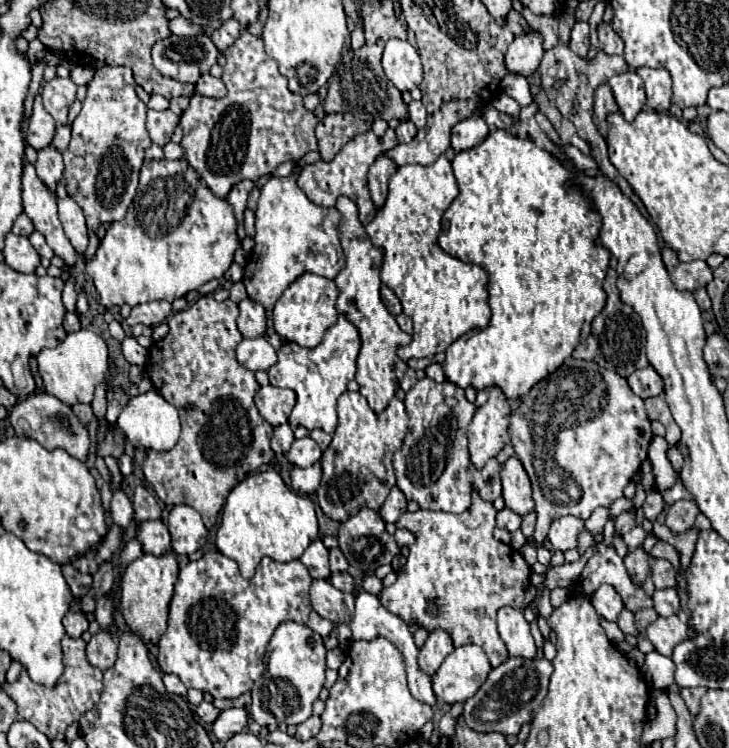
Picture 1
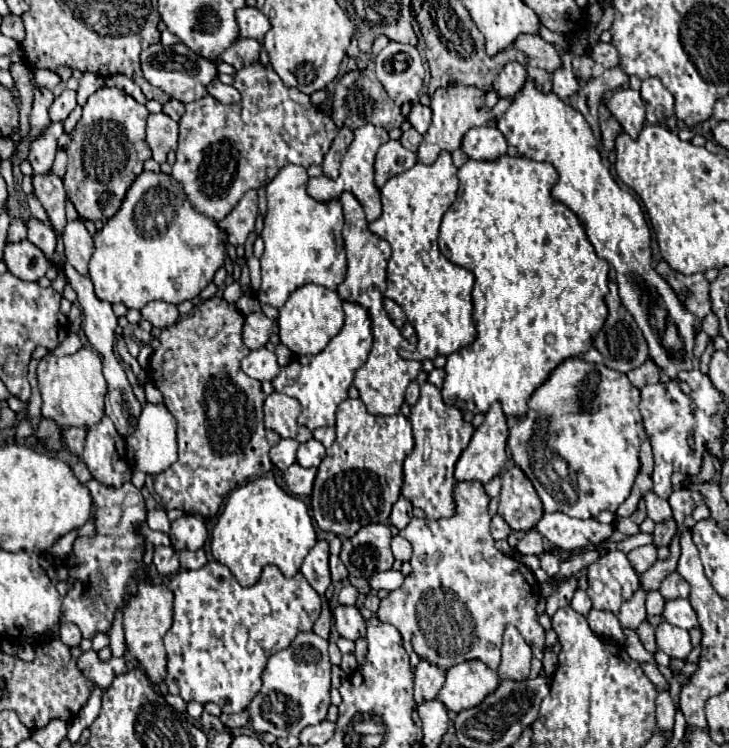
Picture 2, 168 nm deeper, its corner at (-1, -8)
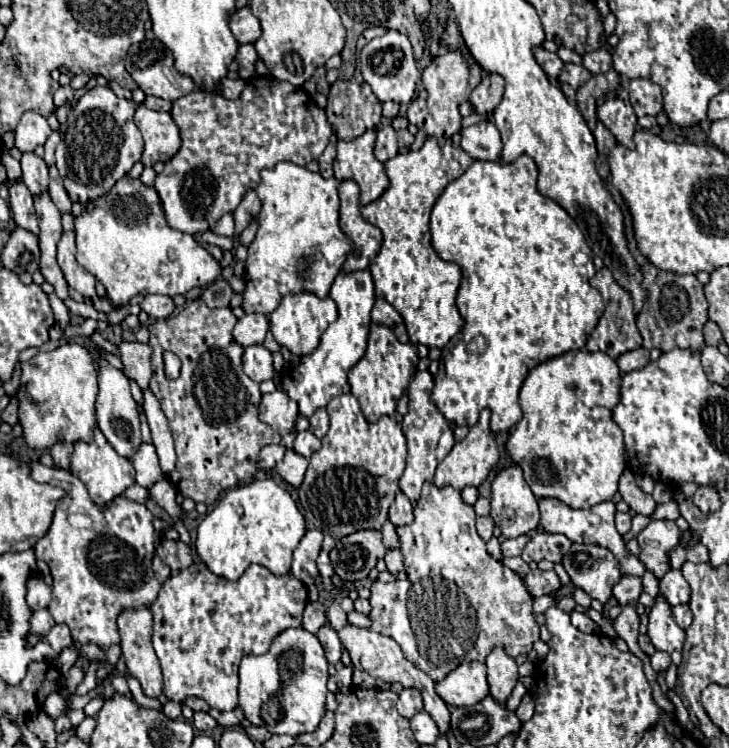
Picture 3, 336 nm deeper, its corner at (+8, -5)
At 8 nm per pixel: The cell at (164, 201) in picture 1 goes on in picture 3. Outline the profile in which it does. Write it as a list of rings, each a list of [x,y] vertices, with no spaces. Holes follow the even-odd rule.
[[[129,176],[117,180],[117,184],[105,194],[87,204],[81,216],[75,218],[75,238],[77,238],[77,262],[91,272],[105,288],[107,298],[113,308],[123,308],[137,294],[187,294],[191,288],[203,288],[211,284],[219,274],[221,266],[191,234],[181,234],[165,226],[165,216],[161,214],[161,200],[155,188],[141,184]]]

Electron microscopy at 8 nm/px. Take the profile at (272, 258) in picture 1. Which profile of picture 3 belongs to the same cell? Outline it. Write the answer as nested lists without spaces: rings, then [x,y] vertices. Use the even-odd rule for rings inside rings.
[[[279,162],[273,170],[261,172],[257,194],[263,208],[259,212],[257,236],[247,250],[243,276],[247,288],[241,306],[247,314],[271,314],[287,294],[311,292],[319,298],[327,298],[345,256],[329,264],[321,246],[329,244],[333,238],[347,242],[347,236],[339,228],[337,186],[337,178],[327,180],[321,174],[309,172],[305,166],[297,166],[293,162]]]

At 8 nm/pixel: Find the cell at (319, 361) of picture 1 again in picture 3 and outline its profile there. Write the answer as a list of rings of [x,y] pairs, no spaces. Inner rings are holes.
[[[369,270],[357,272],[339,272],[331,292],[331,300],[337,304],[339,318],[325,330],[317,350],[309,356],[301,358],[301,364],[295,368],[285,368],[281,372],[281,388],[299,404],[301,416],[311,416],[313,410],[327,406],[331,398],[342,394],[342,388],[347,384],[347,374],[365,354],[367,336],[371,326],[371,308],[375,302],[375,288]]]

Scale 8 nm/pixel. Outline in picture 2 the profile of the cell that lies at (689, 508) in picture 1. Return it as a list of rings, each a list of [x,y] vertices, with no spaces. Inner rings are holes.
[[[676,531],[672,543],[670,543],[670,557],[664,559],[664,561],[656,561],[646,573],[640,575],[640,585],[642,589],[650,591],[650,589],[658,589],[662,579],[676,571],[676,565],[678,565],[678,559],[680,559],[680,531]]]

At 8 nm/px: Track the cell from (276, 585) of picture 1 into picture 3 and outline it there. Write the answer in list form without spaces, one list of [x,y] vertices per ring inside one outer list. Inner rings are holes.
[[[197,562],[171,578],[161,586],[157,600],[151,606],[153,614],[153,648],[163,668],[165,696],[173,702],[183,702],[187,696],[203,698],[211,708],[233,710],[237,708],[237,666],[245,654],[265,654],[271,640],[287,628],[301,626],[301,614],[307,604],[307,588],[293,574],[273,576],[259,564],[247,568],[237,582],[227,582],[207,570],[203,562]]]

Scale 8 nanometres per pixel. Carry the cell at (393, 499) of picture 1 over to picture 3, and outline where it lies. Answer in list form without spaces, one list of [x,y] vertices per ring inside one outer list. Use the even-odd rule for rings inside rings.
[[[399,492],[391,510],[389,510],[389,520],[395,524],[395,526],[405,526],[405,524],[411,524],[413,522],[413,506],[409,502],[409,498]]]

